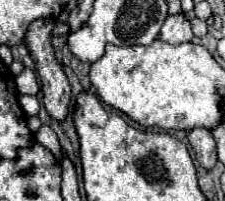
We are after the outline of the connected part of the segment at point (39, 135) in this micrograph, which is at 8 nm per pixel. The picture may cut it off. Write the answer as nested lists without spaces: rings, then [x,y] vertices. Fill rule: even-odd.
[[[43,125],[37,133],[35,133],[35,139],[43,145],[43,147],[47,147],[51,153],[53,153],[53,157],[55,157],[55,161],[57,163],[61,163],[63,159],[63,155],[61,155],[61,145],[59,145],[59,139],[57,139],[57,135],[55,135],[55,131],[51,129],[51,127],[47,127],[47,125]]]

